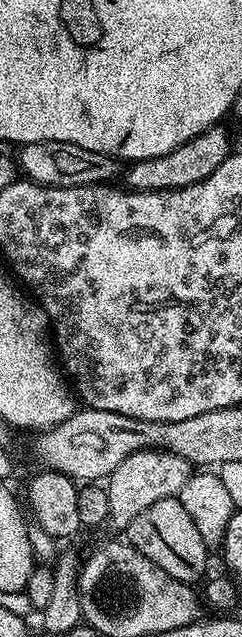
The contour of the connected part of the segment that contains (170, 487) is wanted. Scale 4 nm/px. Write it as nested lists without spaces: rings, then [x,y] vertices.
[[[148,449],[125,457],[125,461],[121,461],[121,465],[117,465],[117,469],[105,483],[109,493],[110,526],[125,529],[131,524],[133,517],[137,517],[137,513],[149,509],[149,505],[154,505],[157,501],[176,498],[181,485],[185,485],[185,481],[189,481],[192,473],[193,465],[185,457],[172,451]]]

